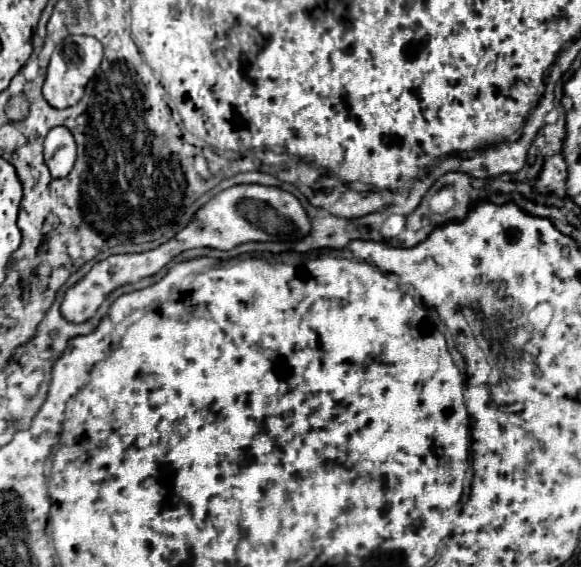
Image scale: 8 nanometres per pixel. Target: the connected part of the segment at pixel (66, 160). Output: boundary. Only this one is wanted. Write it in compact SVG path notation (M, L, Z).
M55 127L47 133L45 143L43 143L43 153L45 153L45 165L49 167L49 173L55 179L67 177L69 171L73 169L75 163L75 141L69 129L65 127Z

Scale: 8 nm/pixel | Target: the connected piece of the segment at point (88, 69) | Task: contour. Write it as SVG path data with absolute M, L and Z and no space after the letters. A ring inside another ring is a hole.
M77 35L77 37L63 39L55 47L51 61L49 61L49 67L47 67L47 75L45 75L43 97L47 99L47 103L55 109L65 109L65 107L75 105L83 97L85 85L95 75L101 59L103 59L103 47L95 37Z

